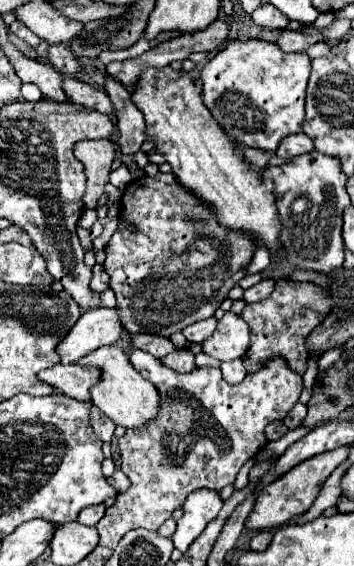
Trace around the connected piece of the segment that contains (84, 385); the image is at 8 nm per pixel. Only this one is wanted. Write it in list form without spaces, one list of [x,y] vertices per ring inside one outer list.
[[[56,364],[38,372],[40,380],[76,400],[90,400],[90,388],[100,382],[102,370],[82,364]]]

